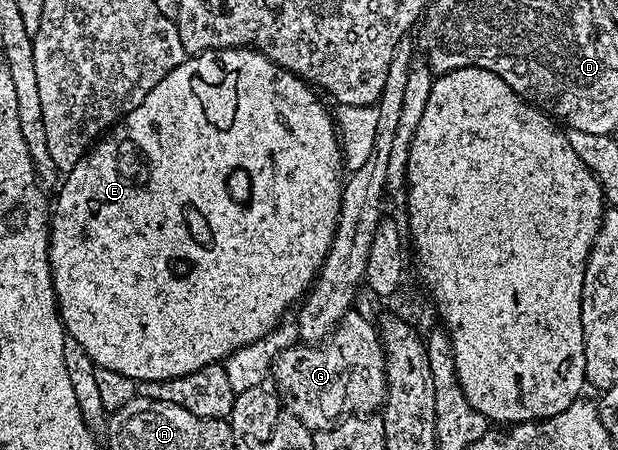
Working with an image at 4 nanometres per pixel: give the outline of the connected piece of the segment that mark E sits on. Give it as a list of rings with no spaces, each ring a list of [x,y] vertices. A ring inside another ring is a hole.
[[[255,49],[205,50],[201,54],[186,57],[185,61],[180,62],[170,74],[163,76],[163,80],[159,80],[159,84],[155,84],[155,88],[151,88],[151,92],[147,92],[147,96],[143,100],[143,104],[139,104],[139,108],[135,108],[130,114],[125,115],[120,125],[108,137],[98,141],[85,157],[77,161],[75,168],[67,171],[63,181],[60,183],[59,189],[56,191],[56,193],[58,192],[57,203],[54,206],[52,203],[51,206],[49,272],[53,277],[53,291],[57,297],[57,311],[61,313],[61,322],[65,325],[65,333],[68,337],[79,340],[79,345],[83,347],[83,352],[87,352],[87,356],[91,356],[94,366],[102,370],[119,372],[123,376],[132,378],[136,383],[143,381],[167,381],[169,378],[187,376],[189,373],[193,373],[207,365],[220,363],[229,354],[235,353],[237,349],[241,349],[245,345],[262,341],[266,336],[271,335],[269,333],[276,328],[277,321],[288,312],[289,305],[292,302],[294,304],[300,303],[305,298],[307,291],[313,285],[315,275],[329,251],[329,245],[337,227],[337,217],[341,211],[341,188],[343,185],[343,174],[341,178],[343,159],[341,157],[339,130],[335,125],[334,115],[330,111],[329,114],[325,111],[324,104],[317,102],[316,96],[318,97],[314,87],[310,86],[308,82],[297,78],[283,68],[279,68],[271,59],[263,56]]]

